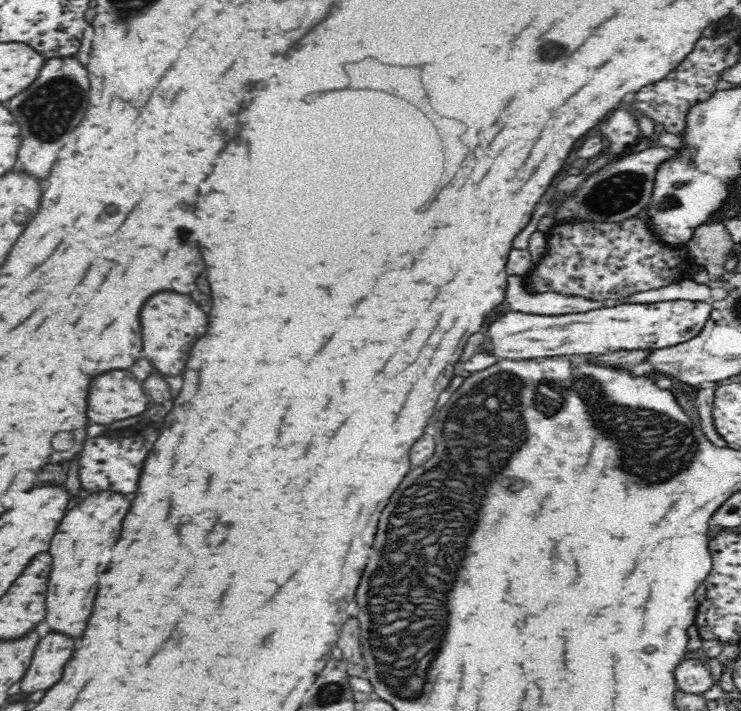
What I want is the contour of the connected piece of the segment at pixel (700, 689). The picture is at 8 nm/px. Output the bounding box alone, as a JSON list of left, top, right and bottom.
[675,658,714,695]

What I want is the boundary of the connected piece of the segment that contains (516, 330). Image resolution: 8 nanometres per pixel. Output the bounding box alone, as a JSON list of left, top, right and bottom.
[482,300,712,360]

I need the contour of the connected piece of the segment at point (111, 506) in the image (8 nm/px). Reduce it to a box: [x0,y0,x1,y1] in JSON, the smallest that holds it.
[46,492,130,638]

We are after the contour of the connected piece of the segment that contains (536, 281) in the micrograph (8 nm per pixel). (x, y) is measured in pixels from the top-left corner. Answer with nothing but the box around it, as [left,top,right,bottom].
[522,214,696,301]

